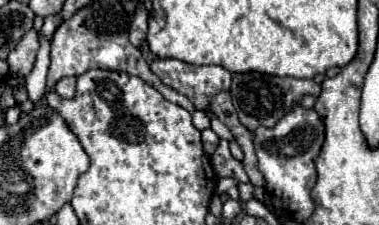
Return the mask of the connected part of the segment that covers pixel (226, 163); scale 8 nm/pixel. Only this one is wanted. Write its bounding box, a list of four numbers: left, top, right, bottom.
[212,139,248,183]

